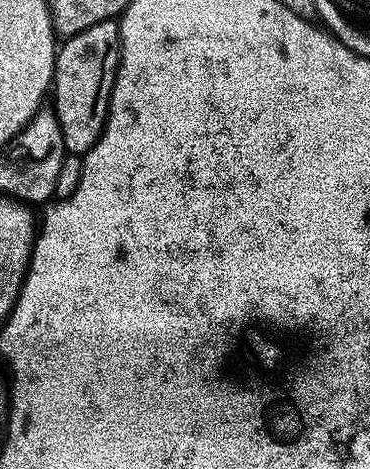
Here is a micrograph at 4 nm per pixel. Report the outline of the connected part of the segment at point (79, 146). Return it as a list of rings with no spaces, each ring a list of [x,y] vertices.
[[[101,20],[81,30],[75,36],[68,36],[58,45],[55,53],[55,74],[53,111],[61,126],[64,149],[71,154],[85,154],[97,142],[107,122],[107,107],[111,101],[111,81],[119,67],[119,25],[115,20]]]

